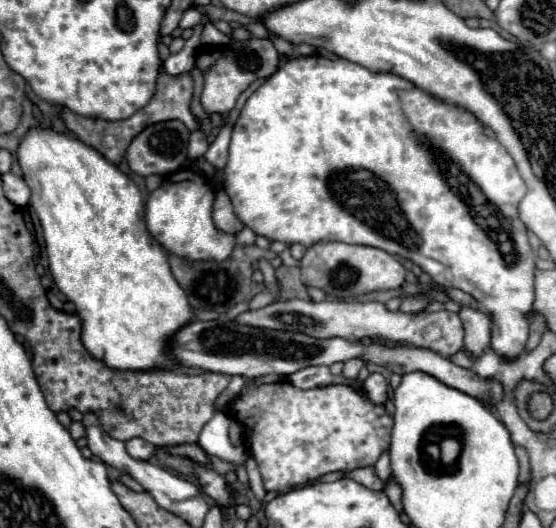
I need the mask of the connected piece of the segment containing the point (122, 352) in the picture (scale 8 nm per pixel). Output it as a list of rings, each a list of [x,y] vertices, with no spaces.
[[[30,130],[24,136],[24,140],[18,148],[18,162],[22,166],[24,180],[32,190],[30,206],[36,210],[36,214],[40,218],[40,224],[42,224],[42,230],[44,230],[50,272],[54,276],[54,282],[56,282],[58,290],[70,302],[74,302],[74,306],[76,306],[76,314],[82,320],[82,344],[90,352],[90,356],[94,356],[96,360],[102,360],[108,368],[120,370],[120,372],[122,370],[138,370],[138,372],[144,372],[144,370],[178,370],[182,364],[178,364],[178,360],[174,360],[174,356],[170,356],[170,340],[176,336],[176,332],[180,332],[186,324],[190,324],[190,320],[194,320],[194,308],[192,308],[186,292],[182,290],[182,286],[172,276],[166,252],[146,230],[144,202],[142,202],[142,196],[140,196],[140,190],[136,188],[136,184],[130,178],[126,178],[126,174],[122,174],[114,164],[106,162],[104,156],[100,152],[96,152],[94,148],[86,146],[84,142],[80,142],[74,136],[58,134],[58,132],[52,132],[52,130]]]

